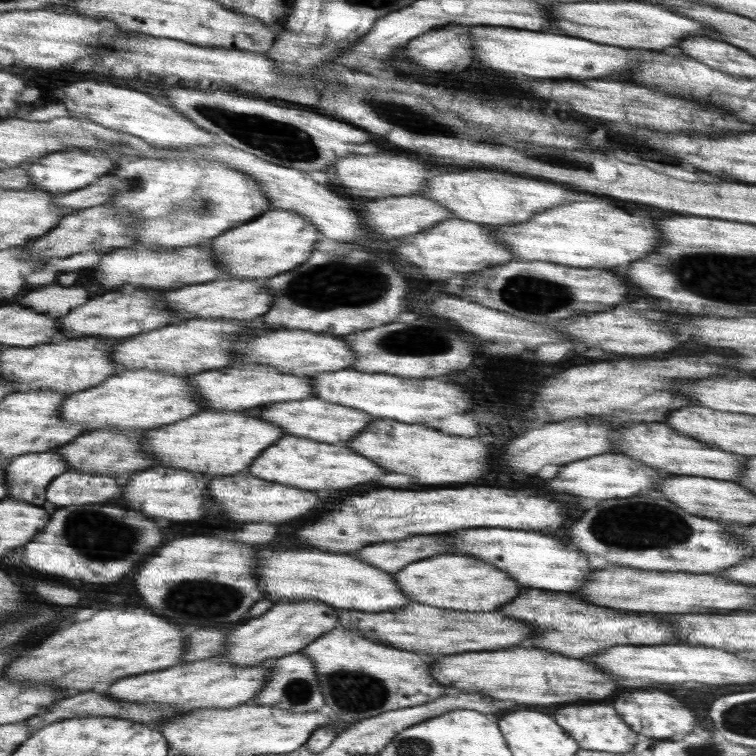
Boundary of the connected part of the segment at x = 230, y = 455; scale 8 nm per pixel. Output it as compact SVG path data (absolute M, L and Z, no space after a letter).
M210 410L200 412L182 420L180 424L170 424L168 428L150 430L144 436L143 450L152 454L156 464L174 466L190 472L206 472L206 474L236 474L258 456L258 452L272 446L276 440L284 436L280 426L268 424L258 416L248 416L244 412L226 412L226 410Z

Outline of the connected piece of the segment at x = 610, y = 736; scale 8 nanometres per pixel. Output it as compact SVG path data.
M588 704L588 706L566 706L554 714L554 719L579 742L582 749L600 752L626 753L636 746L638 733L626 724L614 710L606 704Z

